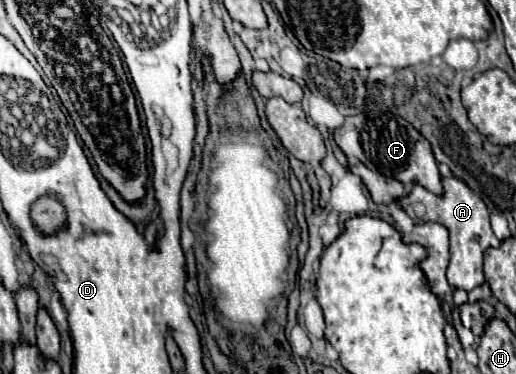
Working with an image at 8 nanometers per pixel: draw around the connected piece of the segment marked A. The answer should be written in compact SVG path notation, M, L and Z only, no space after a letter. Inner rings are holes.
M455 175L443 177L443 195L433 195L425 187L413 183L409 193L405 197L399 197L395 203L413 219L413 223L435 221L435 223L441 223L441 225L445 225L449 229L451 259L449 259L449 267L447 267L447 279L449 279L451 287L471 291L473 287L477 287L477 285L481 285L485 281L483 279L483 251L489 249L489 247L497 247L499 239L495 237L495 233L493 233L493 229L489 225L489 211L487 211L483 199L477 193L473 193L465 185L465 181L461 181ZM413 201L417 201L417 203L421 203L425 207L423 217L415 215ZM475 237L481 237L481 243Z

